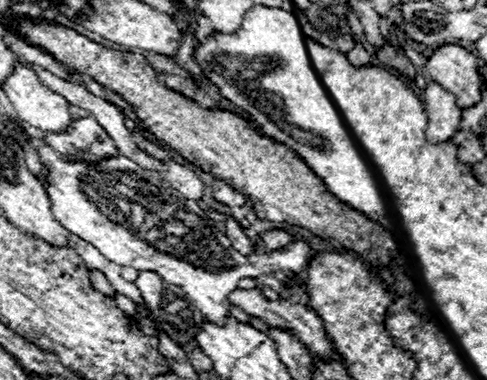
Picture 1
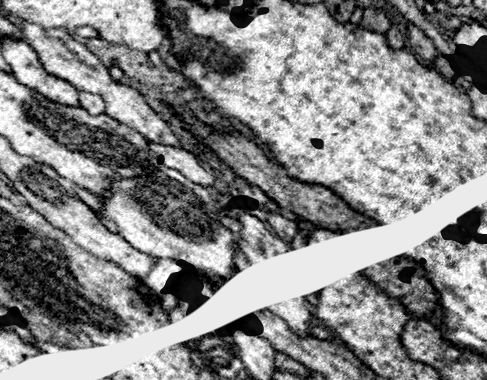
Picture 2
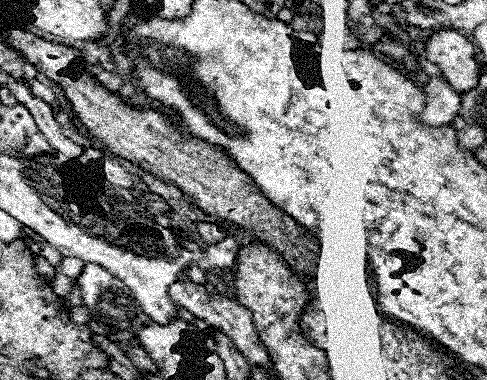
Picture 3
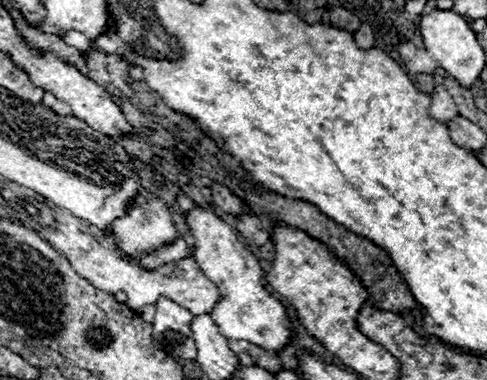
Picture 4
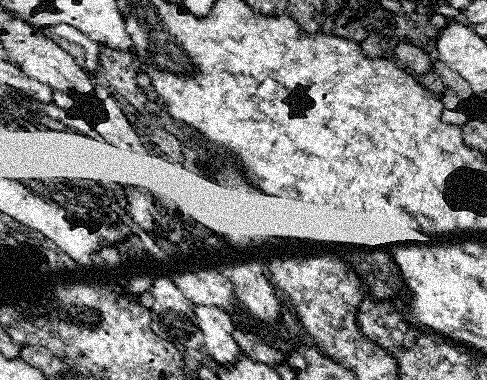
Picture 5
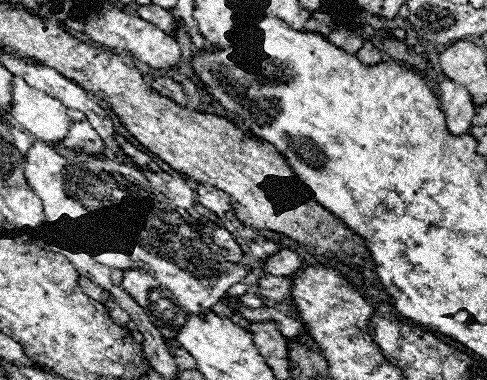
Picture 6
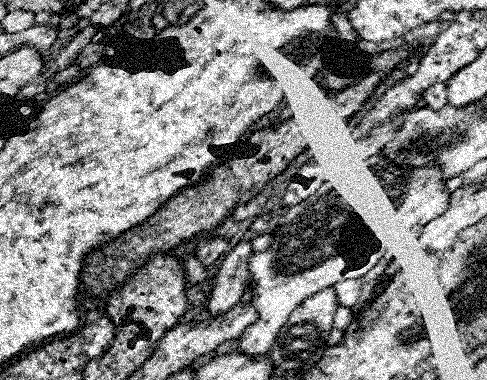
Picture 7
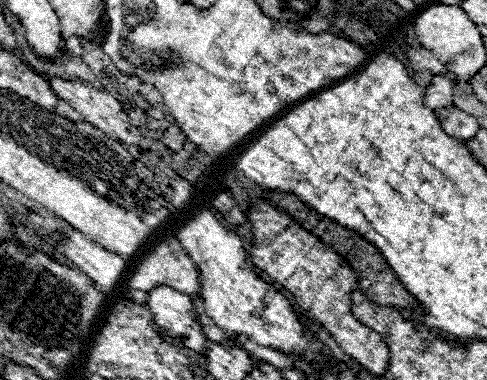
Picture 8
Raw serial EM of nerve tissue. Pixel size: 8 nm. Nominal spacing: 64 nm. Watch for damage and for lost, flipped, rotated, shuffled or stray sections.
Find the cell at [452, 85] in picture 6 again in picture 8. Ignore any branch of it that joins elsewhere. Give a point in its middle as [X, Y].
[439, 92]

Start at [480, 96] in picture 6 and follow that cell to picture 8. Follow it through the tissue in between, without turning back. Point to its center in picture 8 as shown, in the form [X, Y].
[447, 30]

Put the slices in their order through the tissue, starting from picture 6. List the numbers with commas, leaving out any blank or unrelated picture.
6, 1, 3, 7, 2, 5, 4, 8

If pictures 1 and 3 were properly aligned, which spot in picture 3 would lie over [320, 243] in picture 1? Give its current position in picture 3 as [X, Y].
[252, 241]

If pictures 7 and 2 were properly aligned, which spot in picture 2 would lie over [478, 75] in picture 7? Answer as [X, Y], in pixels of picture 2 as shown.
[49, 84]

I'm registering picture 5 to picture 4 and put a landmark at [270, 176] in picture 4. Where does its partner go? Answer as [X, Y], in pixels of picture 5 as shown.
[271, 186]

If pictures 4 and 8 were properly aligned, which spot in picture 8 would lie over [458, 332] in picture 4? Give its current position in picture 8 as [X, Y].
[448, 323]

